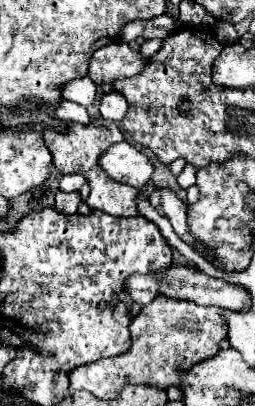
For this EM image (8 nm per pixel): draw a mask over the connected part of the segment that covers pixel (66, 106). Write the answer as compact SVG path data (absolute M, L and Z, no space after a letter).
M69 100L59 102L59 108L55 110L55 116L61 118L61 120L67 120L67 122L79 122L79 124L89 124L91 122L87 108L77 104L77 102L69 102Z

